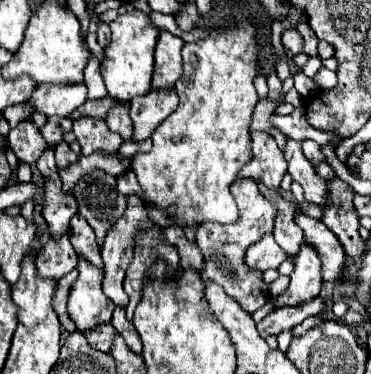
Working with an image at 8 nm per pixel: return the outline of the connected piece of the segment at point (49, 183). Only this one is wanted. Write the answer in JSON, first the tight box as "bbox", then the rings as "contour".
{"bbox":[38,148,78,240],"contour":[[[48,148],[40,160],[38,170],[44,178],[44,220],[48,222],[48,232],[54,240],[64,236],[68,232],[70,218],[78,212],[78,204],[72,196],[72,192],[62,190],[62,182],[58,176],[58,168],[54,162],[54,150]]]}

